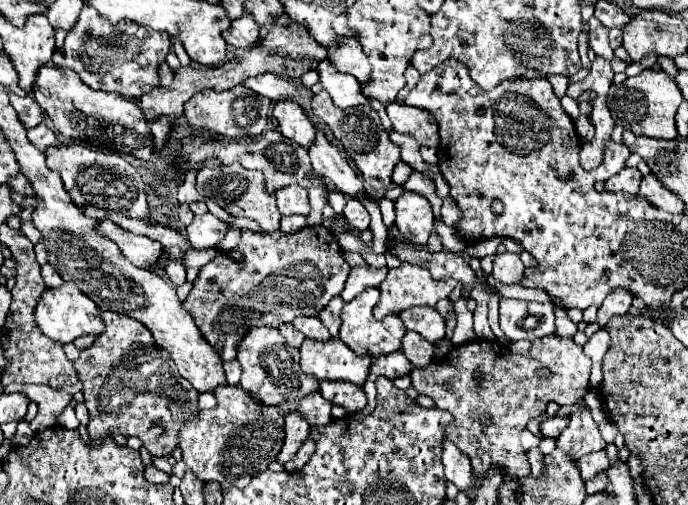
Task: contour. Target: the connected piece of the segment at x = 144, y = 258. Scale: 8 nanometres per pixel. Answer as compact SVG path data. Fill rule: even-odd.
M98 221L96 225L96 231L104 237L108 237L110 241L114 241L122 255L136 267L142 267L142 269L148 269L152 263L158 261L158 257L162 255L162 245L154 239L148 239L148 237L142 237L142 235L134 235L134 233L128 233L126 229L114 225L112 221Z

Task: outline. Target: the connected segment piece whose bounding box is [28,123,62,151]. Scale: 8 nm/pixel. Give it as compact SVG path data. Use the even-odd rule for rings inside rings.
M44 123L28 129L28 137L30 137L30 141L34 141L34 145L38 145L38 149L42 149L42 151L46 151L48 147L56 147L56 145L62 143L60 137L58 137L52 129L48 129Z

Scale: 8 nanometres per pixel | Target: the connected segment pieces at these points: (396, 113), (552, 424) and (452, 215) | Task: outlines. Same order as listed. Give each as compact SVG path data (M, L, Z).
M394 103L394 105L388 105L386 111L394 131L412 135L420 145L426 145L426 147L439 146L438 125L430 121L432 115L426 109Z
M548 417L542 425L540 425L540 431L542 435L546 437L554 437L558 439L558 435L562 433L562 429L568 425L568 417Z
M452 197L442 199L442 209L440 209L440 217L448 227L458 227L458 221L462 219L462 211L458 209L456 201Z

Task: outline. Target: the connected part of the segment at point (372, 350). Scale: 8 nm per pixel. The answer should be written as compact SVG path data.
M366 289L358 297L354 297L350 303L342 309L342 327L340 327L340 339L356 353L356 355L382 355L382 353L394 353L402 345L402 337L406 333L406 327L402 325L400 317L384 317L382 321L376 321L372 315L372 307L378 303L380 291L378 289Z

